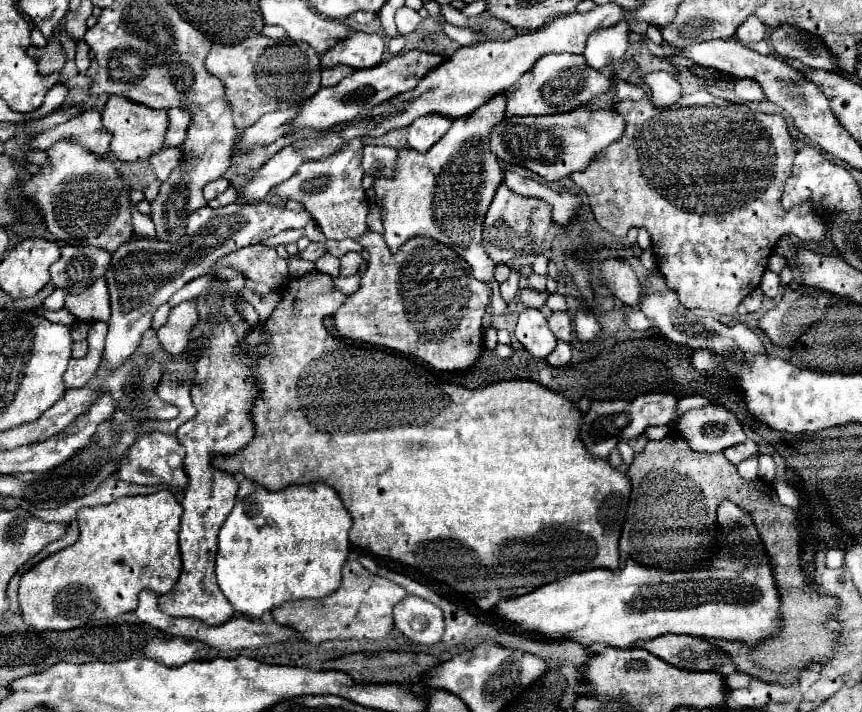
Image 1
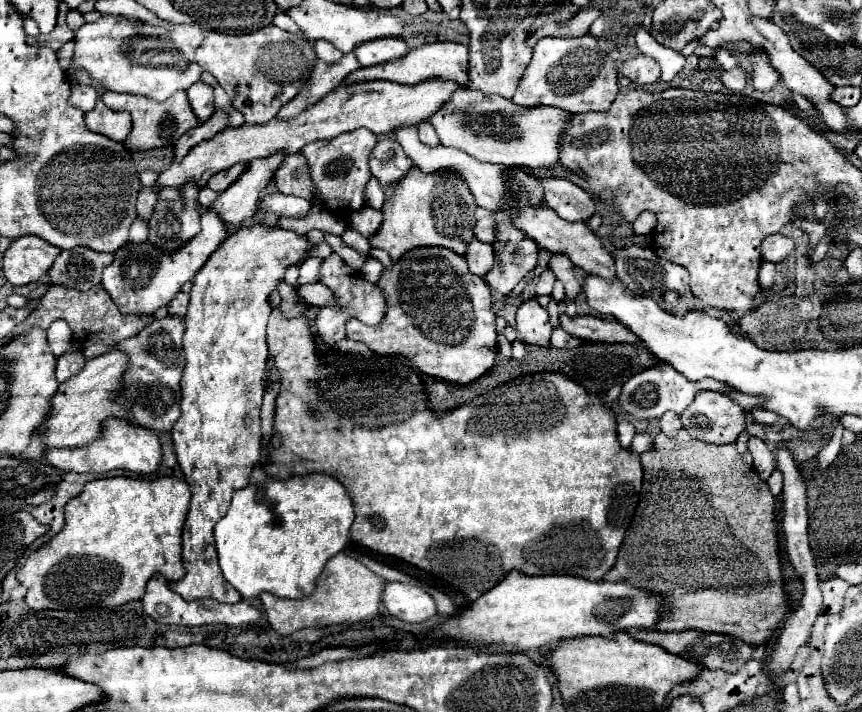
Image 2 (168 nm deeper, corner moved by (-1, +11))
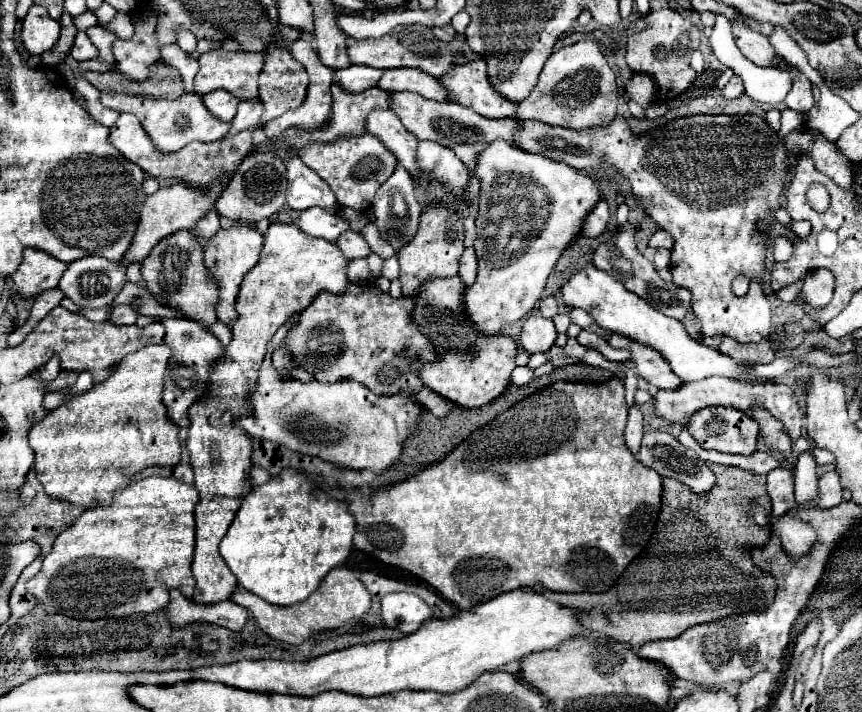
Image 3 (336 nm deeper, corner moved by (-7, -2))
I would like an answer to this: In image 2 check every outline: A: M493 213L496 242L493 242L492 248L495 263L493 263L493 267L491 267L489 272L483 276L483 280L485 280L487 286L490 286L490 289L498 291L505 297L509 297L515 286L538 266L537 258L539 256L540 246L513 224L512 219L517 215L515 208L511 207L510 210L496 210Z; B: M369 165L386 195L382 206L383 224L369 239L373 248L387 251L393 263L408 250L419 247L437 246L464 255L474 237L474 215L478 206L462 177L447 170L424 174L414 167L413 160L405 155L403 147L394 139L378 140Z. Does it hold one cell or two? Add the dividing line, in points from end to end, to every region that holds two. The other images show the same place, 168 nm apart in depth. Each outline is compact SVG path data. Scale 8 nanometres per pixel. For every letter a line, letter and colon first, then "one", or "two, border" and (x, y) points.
A: one
B: two, border (413, 166), (402, 179), (385, 193)

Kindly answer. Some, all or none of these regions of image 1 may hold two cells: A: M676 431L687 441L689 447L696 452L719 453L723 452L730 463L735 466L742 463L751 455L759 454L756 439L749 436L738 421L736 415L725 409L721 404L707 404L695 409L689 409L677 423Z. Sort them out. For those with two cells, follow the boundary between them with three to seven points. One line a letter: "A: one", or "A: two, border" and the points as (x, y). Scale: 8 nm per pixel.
A: two, border (749, 436), (739, 443), (726, 447), (722, 451)

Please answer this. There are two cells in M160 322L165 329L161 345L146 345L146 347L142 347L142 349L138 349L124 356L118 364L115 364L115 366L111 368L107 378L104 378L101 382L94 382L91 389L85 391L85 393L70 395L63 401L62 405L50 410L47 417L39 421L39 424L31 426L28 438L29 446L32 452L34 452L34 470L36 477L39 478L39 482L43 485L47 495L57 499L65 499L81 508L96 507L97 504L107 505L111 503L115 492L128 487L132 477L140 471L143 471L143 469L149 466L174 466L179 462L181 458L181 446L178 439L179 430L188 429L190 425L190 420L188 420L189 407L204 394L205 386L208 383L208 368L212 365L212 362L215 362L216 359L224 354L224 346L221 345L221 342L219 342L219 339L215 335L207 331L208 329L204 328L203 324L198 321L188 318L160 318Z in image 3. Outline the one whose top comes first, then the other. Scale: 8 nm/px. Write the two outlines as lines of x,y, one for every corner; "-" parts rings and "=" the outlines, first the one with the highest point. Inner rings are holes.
162,319
165,333
162,344
172,351
164,376
164,387
162,389
162,403
169,416
169,420
177,425
179,429
188,429
189,407
198,401
205,392
208,383
208,368
224,354
224,346
219,339
207,331
202,323
191,319
=
164,344
146,345
146,347
142,347
142,349
129,353
124,356
118,364
115,364
115,366
111,368
107,378
104,378
103,381
94,382
91,389
89,389
89,391
85,391
85,393
70,395
65,399
65,401
63,401
62,405
59,405
56,409
50,410
47,417
44,417
44,419
39,421
39,424
31,426
28,438
29,446
31,447
32,452
34,452
34,470
36,472
36,477
39,478
39,482
43,485
47,495
57,499
65,499
81,508
96,507
97,504
107,505
108,503
111,503
115,492
128,487
132,477
140,471
143,471
143,469
146,469
149,466
163,467
177,465
181,458
181,446
178,439
180,429
169,420
167,410
165,410
165,405
162,403
162,389
164,387
165,370
171,355
171,349

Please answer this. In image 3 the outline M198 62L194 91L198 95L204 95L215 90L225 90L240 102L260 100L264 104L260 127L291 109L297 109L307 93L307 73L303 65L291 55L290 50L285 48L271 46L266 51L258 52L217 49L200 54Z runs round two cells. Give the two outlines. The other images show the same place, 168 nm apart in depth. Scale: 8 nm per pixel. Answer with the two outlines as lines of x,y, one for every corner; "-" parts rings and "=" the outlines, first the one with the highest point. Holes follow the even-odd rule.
271,46
267,48
266,53
267,57
263,66
263,72
259,76
258,93
261,103
264,104
260,127
264,123
280,117
283,113
301,106
309,84
309,79
303,65
294,59
290,50
=
217,49
203,54
198,58
199,70
194,79
195,92
198,95
211,93
215,90
225,90
232,93
240,102
260,100
259,76
263,72
263,66
267,57
266,51
235,52
231,50

